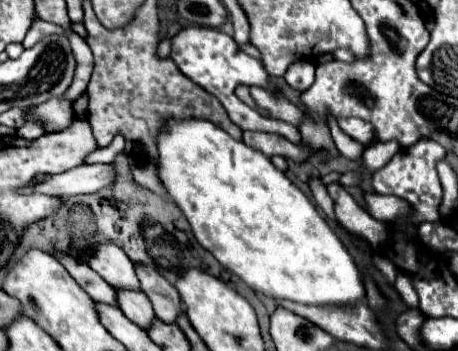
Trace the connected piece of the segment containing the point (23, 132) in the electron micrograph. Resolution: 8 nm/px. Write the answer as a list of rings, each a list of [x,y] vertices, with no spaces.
[[[31,119],[29,123],[25,123],[23,127],[17,129],[17,135],[19,135],[19,137],[25,137],[25,139],[37,139],[37,137],[43,135],[43,129]]]

